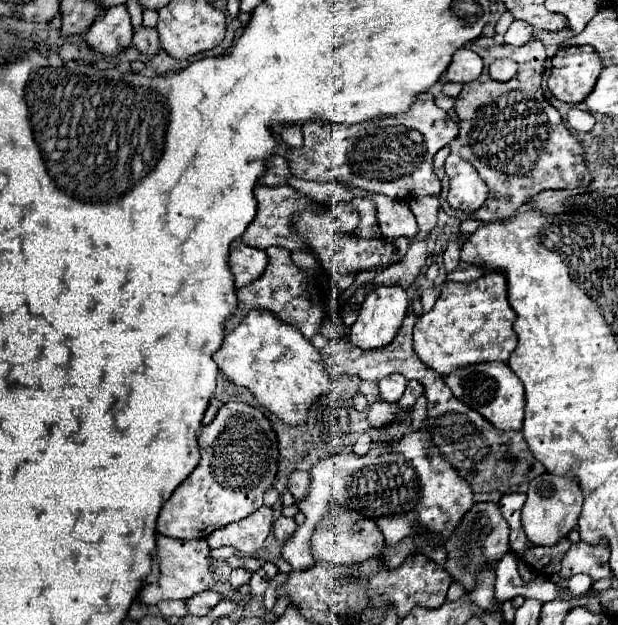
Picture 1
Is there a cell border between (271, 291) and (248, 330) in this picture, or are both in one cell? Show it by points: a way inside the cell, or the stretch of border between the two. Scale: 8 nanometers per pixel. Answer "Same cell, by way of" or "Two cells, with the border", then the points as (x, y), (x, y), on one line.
Two cells, with the border (226, 333), (230, 333), (234, 328), (237, 328), (244, 321), (247, 313), (251, 312), (251, 309), (254, 308), (269, 310), (286, 322)

